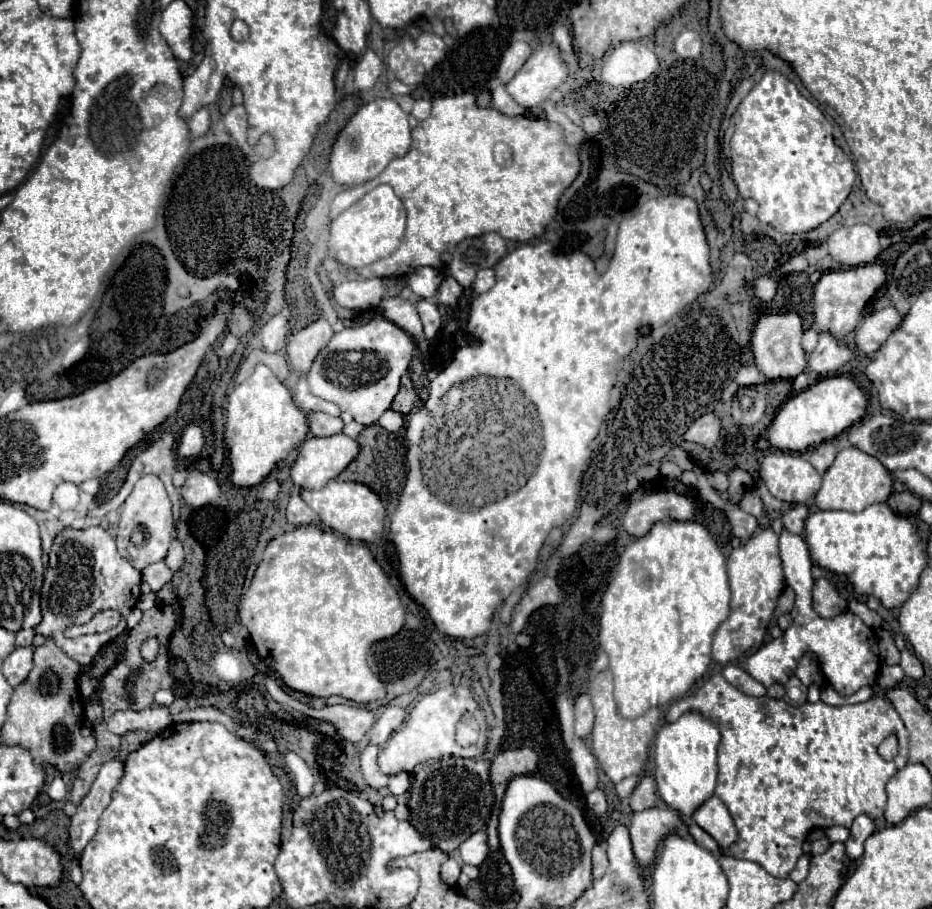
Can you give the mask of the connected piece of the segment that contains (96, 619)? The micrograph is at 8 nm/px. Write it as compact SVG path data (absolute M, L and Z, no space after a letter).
M103 610L103 612L97 612L87 624L81 624L81 626L71 626L69 630L83 630L83 634L95 634L95 632L105 632L105 630L111 630L119 624L119 612L115 610Z

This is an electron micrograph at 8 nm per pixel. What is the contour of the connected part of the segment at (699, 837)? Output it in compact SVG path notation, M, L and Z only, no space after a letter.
M691 824L691 826L689 826L689 834L693 836L693 840L695 840L699 846L707 848L709 852L717 852L717 850L719 850L719 844L717 844L705 830L701 830L697 824Z

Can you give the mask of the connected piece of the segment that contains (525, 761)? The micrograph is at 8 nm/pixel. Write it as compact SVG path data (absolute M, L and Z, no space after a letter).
M519 748L519 750L499 752L495 756L495 760L491 762L491 786L493 786L495 802L493 802L487 834L489 834L489 846L493 850L499 848L497 818L499 818L499 808L501 808L501 800L503 800L507 782L513 776L519 776L519 774L533 774L535 768L537 768L537 754L531 748Z

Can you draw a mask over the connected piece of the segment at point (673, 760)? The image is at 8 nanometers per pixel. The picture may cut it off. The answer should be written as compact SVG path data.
M687 712L677 722L661 726L655 740L655 780L659 796L689 820L703 806L717 786L717 744L719 728L703 714Z

